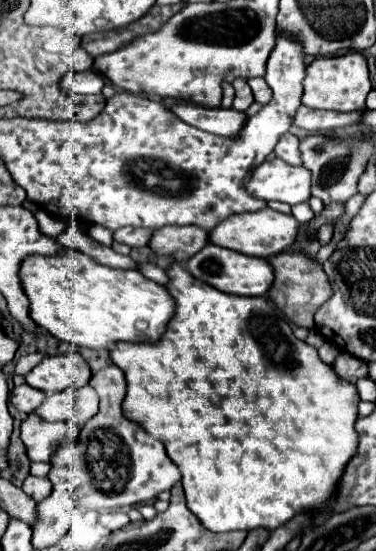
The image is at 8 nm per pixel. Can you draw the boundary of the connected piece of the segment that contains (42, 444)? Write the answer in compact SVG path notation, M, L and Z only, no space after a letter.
M31 413L21 423L21 441L27 449L27 457L31 461L49 461L53 451L67 439L77 439L75 427L63 421L47 423L39 419L35 413Z

